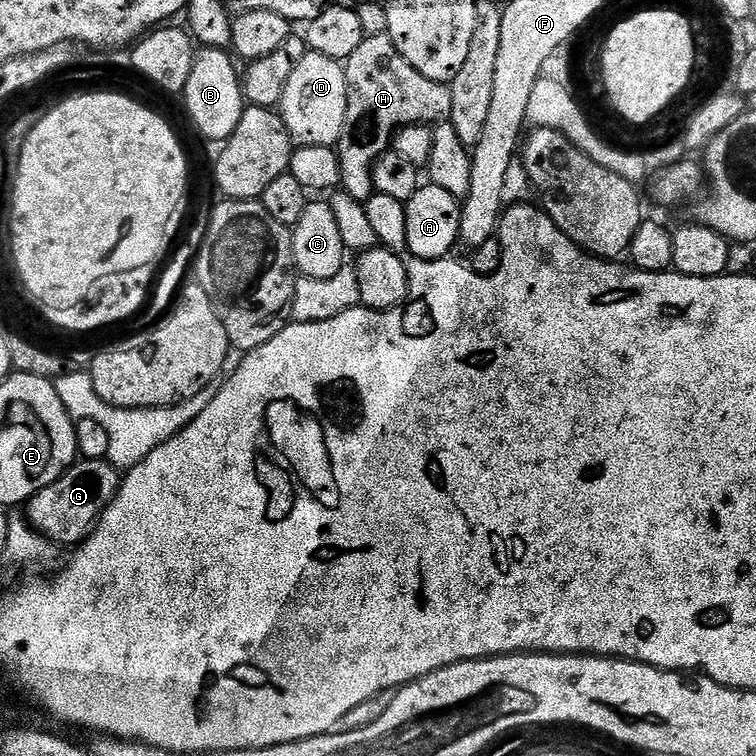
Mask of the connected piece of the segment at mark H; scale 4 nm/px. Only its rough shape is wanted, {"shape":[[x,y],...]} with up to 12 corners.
{"shape":[[383,36],[344,64],[342,191],[368,202],[401,128],[448,120],[450,90]]}

